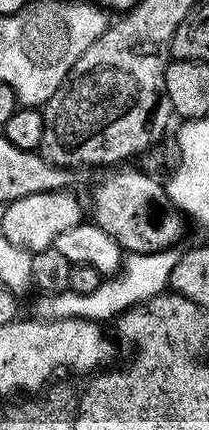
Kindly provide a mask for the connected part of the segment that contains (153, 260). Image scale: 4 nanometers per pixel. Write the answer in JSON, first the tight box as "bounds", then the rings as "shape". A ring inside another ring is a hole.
{"bounds":[33,248,180,323],"shape":[[[177,248],[155,253],[132,253],[123,260],[121,270],[107,276],[91,294],[76,294],[71,291],[42,295],[34,305],[33,316],[43,321],[63,321],[73,317],[84,317],[88,321],[106,323],[133,305],[141,305],[156,295],[167,292],[172,267],[176,267],[180,256]]]}

